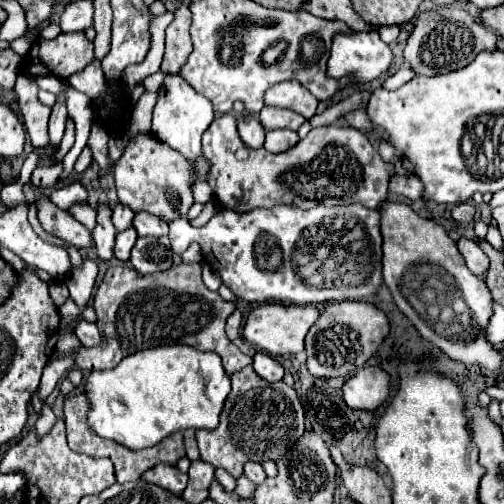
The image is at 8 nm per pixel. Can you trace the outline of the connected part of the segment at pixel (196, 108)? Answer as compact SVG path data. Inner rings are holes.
M168 74L164 84L160 86L160 98L154 106L154 118L152 118L154 136L160 138L162 142L166 142L172 150L180 152L186 160L196 162L196 158L202 156L200 138L202 138L204 130L212 124L212 120L214 120L212 104L208 100L204 100L204 96L200 96L198 92L192 92L192 86L184 84L184 80L180 80L180 76Z

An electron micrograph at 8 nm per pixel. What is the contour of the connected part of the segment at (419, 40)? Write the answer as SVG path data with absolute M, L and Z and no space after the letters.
M446 6L418 14L416 28L410 34L404 50L404 60L412 66L416 74L436 76L452 72L456 68L464 68L464 64L470 64L478 52L492 48L496 48L496 34L490 28L486 28L470 12Z

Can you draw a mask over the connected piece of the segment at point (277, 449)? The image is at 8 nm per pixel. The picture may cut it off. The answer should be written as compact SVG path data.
M248 366L230 376L232 392L224 402L220 426L216 430L198 430L198 448L204 462L214 468L224 468L234 478L242 476L242 466L248 460L276 460L304 434L304 410L294 388L284 382L264 382Z

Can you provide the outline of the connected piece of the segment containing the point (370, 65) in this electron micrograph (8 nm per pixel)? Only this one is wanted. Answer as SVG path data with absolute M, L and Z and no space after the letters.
M378 30L352 32L352 34L336 34L333 38L330 57L327 62L327 72L330 78L342 80L352 78L350 86L364 86L380 76L384 76L392 64L392 50L388 44L384 44L378 36Z

